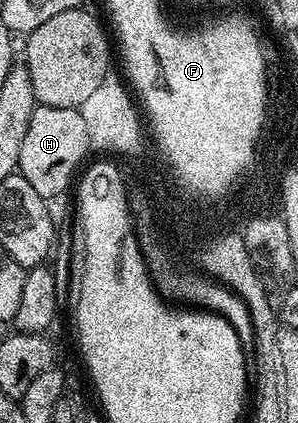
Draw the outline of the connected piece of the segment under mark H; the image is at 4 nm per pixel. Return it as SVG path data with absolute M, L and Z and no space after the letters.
M36 104L29 119L29 131L25 131L25 140L21 143L17 172L29 179L37 195L45 199L59 197L70 185L72 188L81 166L88 160L86 157L90 144L89 126L79 109Z

